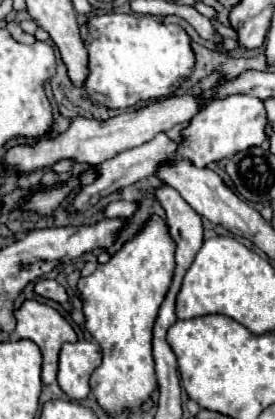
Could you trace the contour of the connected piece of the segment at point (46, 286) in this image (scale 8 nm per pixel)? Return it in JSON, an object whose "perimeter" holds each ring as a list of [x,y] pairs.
{"perimeter":[[[41,280],[41,282],[37,282],[35,292],[39,296],[49,298],[49,300],[55,300],[59,304],[63,304],[67,300],[67,290],[57,280]]]}

